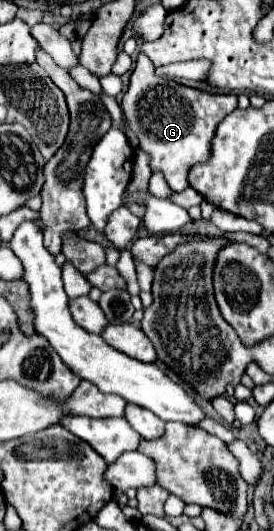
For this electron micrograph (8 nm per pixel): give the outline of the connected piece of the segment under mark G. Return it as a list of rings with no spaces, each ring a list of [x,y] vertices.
[[[139,53],[121,109],[139,137],[139,147],[151,155],[151,169],[163,171],[165,181],[173,191],[183,191],[189,187],[189,169],[211,157],[211,139],[215,129],[237,109],[237,95],[213,95],[157,77],[149,57]]]

